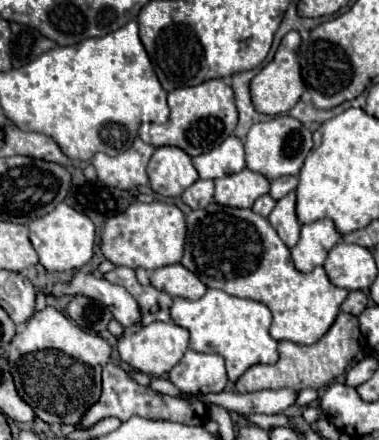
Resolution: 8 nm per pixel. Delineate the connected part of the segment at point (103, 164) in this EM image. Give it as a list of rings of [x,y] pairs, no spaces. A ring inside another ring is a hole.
[[[136,138],[134,144],[130,146],[130,150],[118,154],[114,158],[98,152],[92,158],[92,166],[96,168],[98,180],[104,182],[106,186],[130,190],[134,186],[148,184],[146,166],[148,166],[148,160],[152,154],[154,154],[154,146]]]

